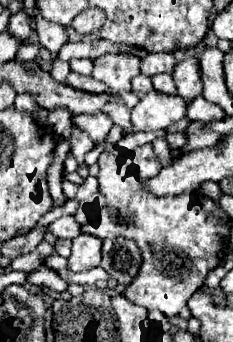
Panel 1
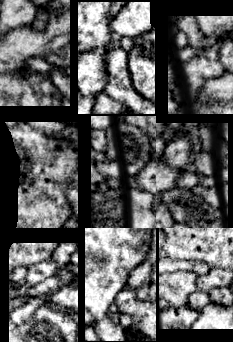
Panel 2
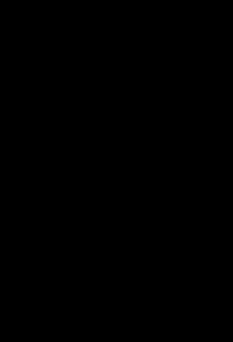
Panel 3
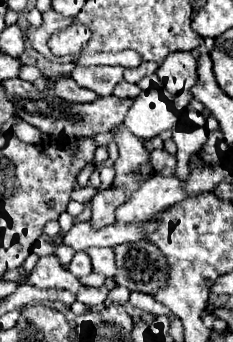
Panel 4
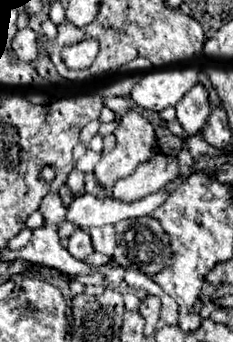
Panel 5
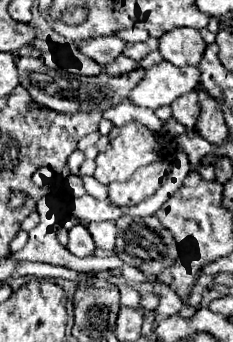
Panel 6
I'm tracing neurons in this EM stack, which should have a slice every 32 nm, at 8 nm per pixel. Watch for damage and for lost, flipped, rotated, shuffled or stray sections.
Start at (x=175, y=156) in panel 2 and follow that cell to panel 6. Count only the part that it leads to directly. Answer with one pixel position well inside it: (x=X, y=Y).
(x=19, y=9)

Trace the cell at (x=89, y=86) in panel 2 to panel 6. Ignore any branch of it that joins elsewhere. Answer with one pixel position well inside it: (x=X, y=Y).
(x=183, y=47)

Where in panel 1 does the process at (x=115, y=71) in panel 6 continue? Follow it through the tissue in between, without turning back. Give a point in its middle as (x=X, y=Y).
(x=142, y=84)

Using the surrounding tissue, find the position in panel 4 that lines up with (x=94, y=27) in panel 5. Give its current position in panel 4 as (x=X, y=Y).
(x=82, y=18)

